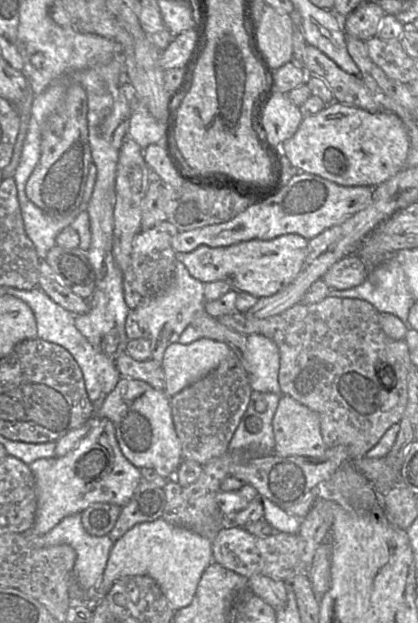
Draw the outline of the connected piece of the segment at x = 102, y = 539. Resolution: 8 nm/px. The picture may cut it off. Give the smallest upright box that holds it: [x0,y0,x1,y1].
[25,513,115,589]

